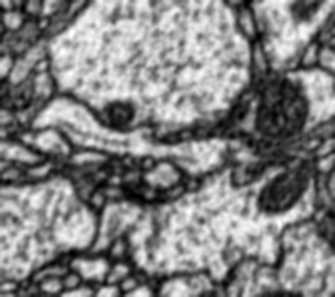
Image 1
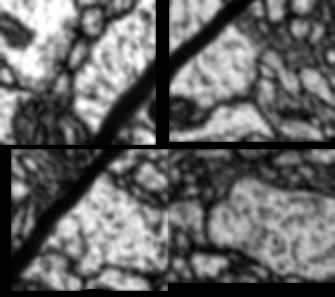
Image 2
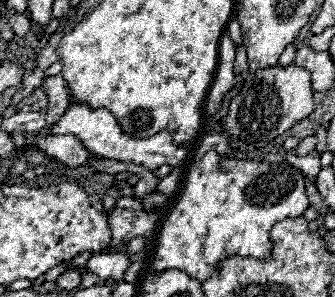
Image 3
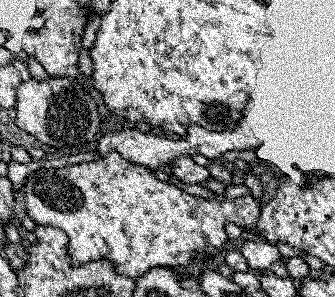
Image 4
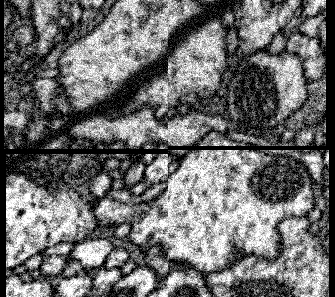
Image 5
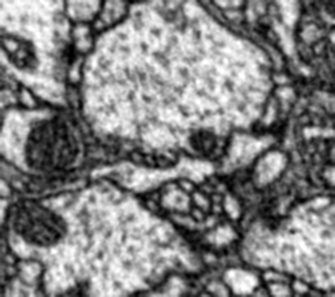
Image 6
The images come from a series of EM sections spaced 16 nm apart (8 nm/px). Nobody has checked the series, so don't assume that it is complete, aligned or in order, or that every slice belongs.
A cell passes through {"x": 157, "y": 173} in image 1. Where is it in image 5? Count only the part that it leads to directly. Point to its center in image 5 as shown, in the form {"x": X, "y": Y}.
{"x": 163, "y": 166}

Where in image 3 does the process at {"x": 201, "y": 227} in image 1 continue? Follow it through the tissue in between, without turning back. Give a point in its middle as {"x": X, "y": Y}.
{"x": 218, "y": 207}

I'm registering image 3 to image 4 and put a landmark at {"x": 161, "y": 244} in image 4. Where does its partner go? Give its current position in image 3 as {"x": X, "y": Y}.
{"x": 171, "y": 247}

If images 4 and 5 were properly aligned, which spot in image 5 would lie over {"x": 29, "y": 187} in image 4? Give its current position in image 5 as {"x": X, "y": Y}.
{"x": 304, "y": 178}

